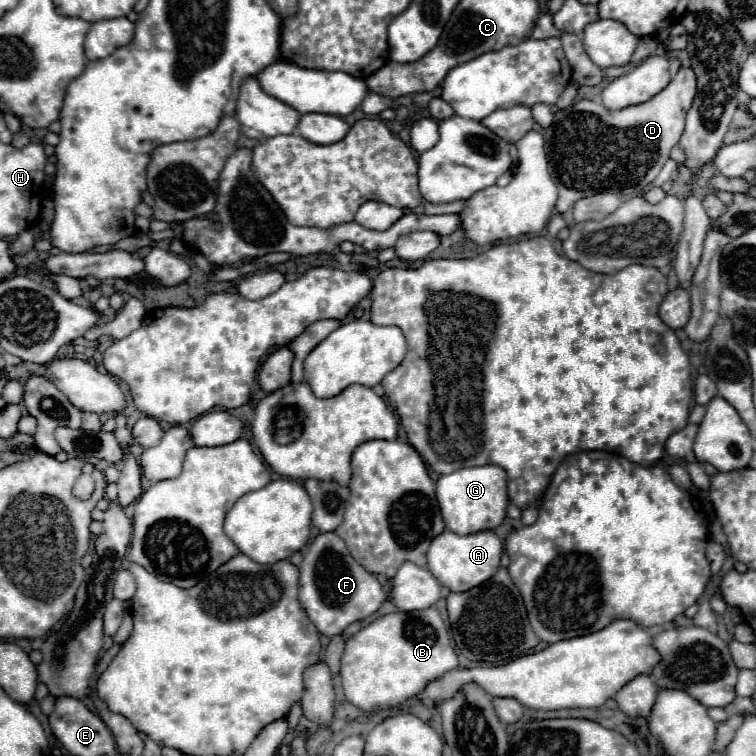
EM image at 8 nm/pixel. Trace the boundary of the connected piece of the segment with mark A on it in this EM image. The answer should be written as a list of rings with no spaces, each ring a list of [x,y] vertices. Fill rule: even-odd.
[[[443,531],[443,535],[437,535],[431,541],[431,547],[427,551],[427,569],[449,591],[463,593],[471,587],[477,587],[479,583],[485,583],[497,573],[501,551],[503,543],[493,531],[479,531],[471,535],[455,535],[453,531]]]

